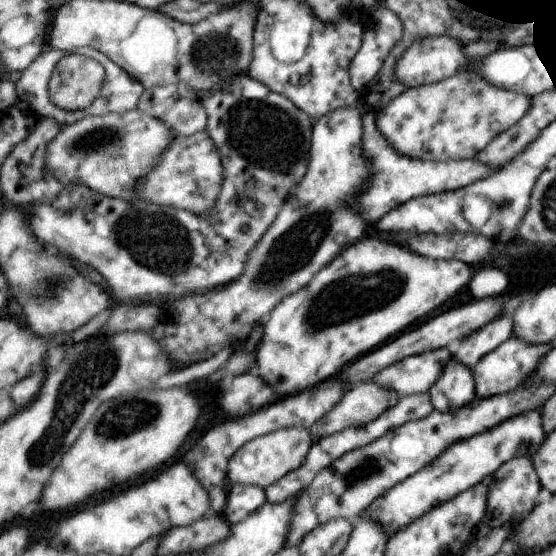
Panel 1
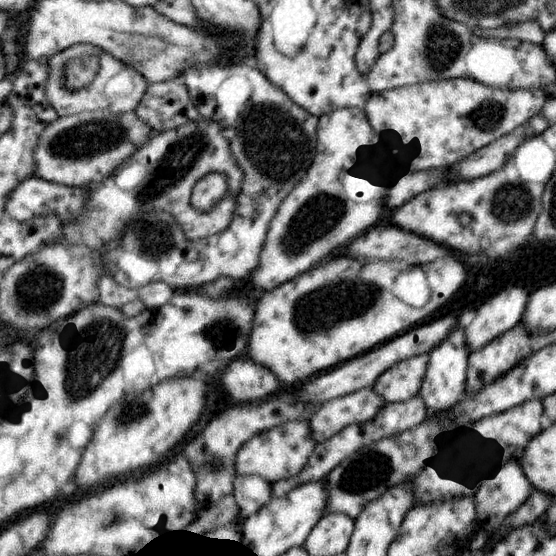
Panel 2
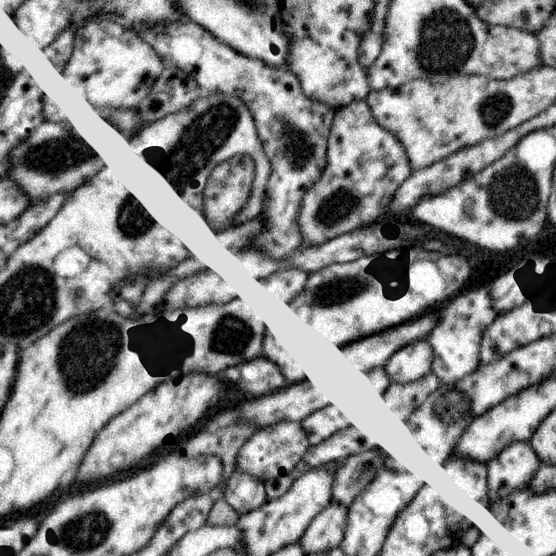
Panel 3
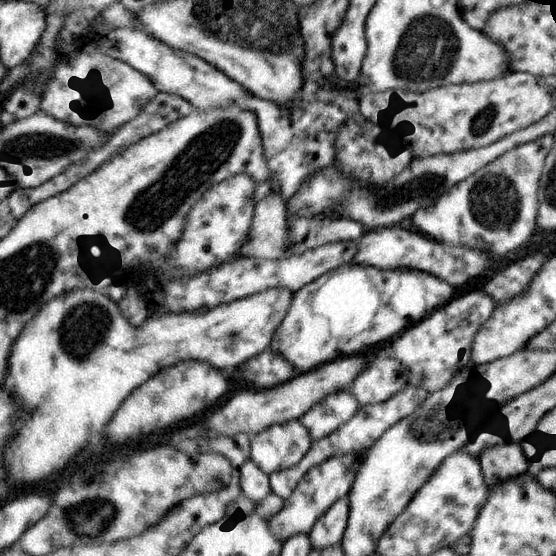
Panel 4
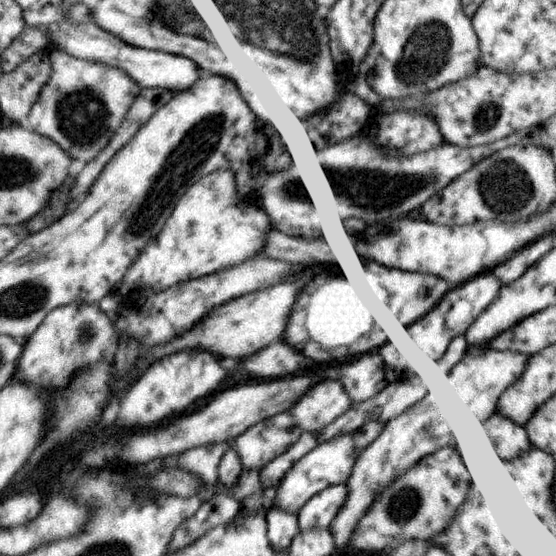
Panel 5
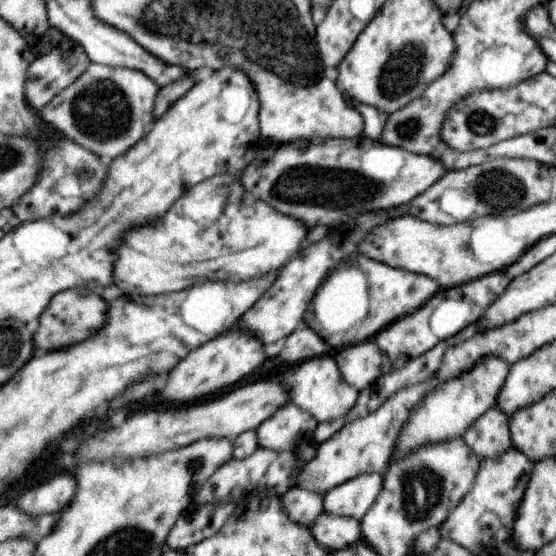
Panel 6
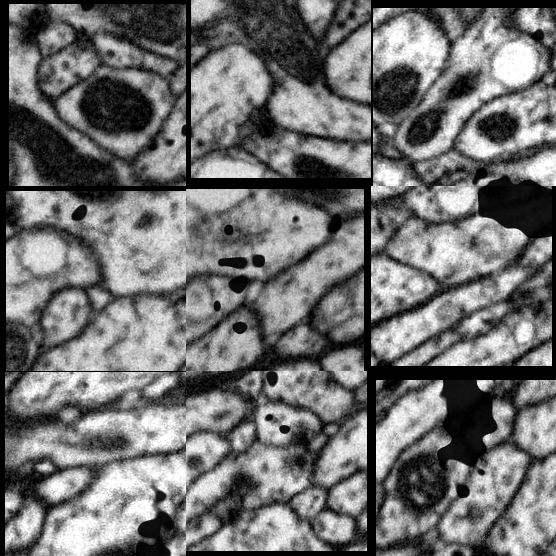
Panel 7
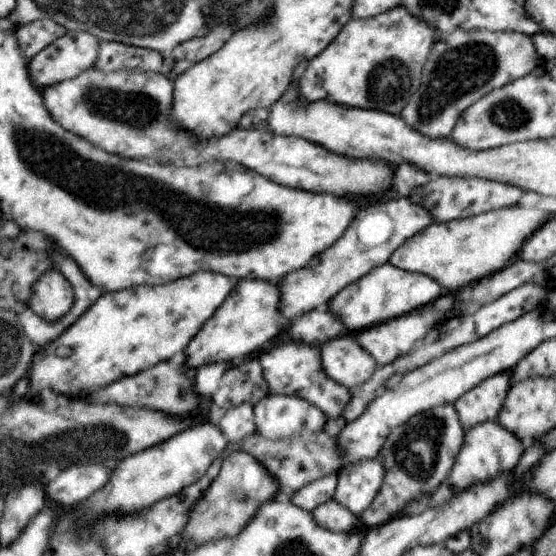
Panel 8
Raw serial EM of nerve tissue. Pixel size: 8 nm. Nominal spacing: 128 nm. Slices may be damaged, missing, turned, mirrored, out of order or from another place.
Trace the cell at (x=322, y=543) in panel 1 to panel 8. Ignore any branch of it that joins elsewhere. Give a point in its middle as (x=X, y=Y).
(x=358, y=485)

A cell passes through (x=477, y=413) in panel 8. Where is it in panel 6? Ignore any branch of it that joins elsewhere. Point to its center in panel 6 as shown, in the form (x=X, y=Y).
(x=492, y=435)

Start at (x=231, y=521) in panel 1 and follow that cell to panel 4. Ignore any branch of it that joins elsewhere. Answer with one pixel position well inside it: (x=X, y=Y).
(x=254, y=483)

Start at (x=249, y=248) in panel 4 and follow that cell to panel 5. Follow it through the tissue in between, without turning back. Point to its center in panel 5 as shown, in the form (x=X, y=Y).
(x=280, y=247)

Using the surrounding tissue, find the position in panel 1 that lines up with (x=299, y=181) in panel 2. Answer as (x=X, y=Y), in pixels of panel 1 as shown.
(x=303, y=183)

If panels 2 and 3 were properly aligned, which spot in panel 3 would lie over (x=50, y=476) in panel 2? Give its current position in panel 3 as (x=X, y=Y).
(x=30, y=491)

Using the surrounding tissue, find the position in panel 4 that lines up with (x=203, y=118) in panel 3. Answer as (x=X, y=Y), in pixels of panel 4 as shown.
(x=197, y=142)

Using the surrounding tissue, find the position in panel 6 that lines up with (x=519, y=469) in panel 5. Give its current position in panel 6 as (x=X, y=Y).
(x=504, y=483)

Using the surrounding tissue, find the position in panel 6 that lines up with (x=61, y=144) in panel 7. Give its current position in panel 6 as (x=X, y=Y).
(x=54, y=144)

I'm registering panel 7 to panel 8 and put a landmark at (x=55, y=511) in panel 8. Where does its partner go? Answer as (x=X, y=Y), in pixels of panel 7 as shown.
(x=57, y=508)

